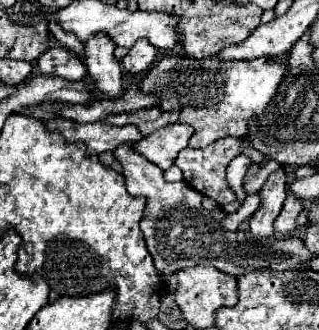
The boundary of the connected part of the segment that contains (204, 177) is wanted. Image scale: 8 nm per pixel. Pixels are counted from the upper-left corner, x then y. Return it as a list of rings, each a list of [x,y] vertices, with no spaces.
[[[226,136],[226,138],[220,138],[218,142],[212,142],[212,144],[206,146],[206,148],[198,148],[198,150],[194,150],[194,148],[184,148],[184,150],[178,154],[178,158],[176,158],[176,166],[182,170],[184,182],[190,184],[194,190],[198,190],[202,196],[212,198],[212,200],[214,200],[218,206],[222,206],[222,210],[226,210],[228,214],[234,214],[234,212],[242,206],[242,202],[236,198],[234,190],[230,188],[230,184],[228,184],[228,180],[226,180],[226,168],[228,168],[228,164],[230,164],[230,160],[236,158],[238,154],[242,154],[242,144],[240,144],[240,142],[242,142],[240,138],[230,138],[230,136]]]

